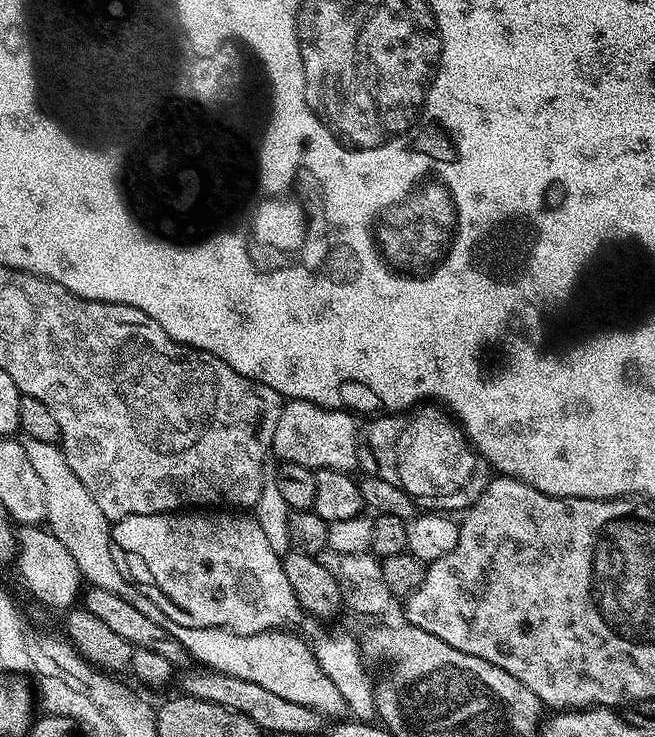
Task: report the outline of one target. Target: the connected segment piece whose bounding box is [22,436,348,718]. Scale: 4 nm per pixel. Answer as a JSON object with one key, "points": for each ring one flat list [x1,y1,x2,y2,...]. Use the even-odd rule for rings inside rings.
{"points":[[24,436,22,443,30,458,30,466,34,466,46,490,47,527,58,538,58,542,62,542,62,546,70,550,70,558,74,558,81,577,91,587,110,590,110,594,126,598,130,606,135,606,139,612,146,614,146,618,158,622,162,630,169,632,199,665,204,666,204,656,208,656,209,669,225,672,246,682,254,682,254,686,263,686,278,694,278,698,286,698,286,702,296,702,298,706,310,706,310,710,320,712,326,718,348,712,348,704,342,694,338,694,338,686,334,686,334,682,330,682,330,678,322,674,322,666,318,666,311,643,295,636,295,631,273,630,249,636,239,636,225,628,205,628,203,632,188,632,190,626,182,626,166,618,166,614,158,610,156,600,151,595,145,594,126,579,112,546,112,524,106,514,98,510,98,502,90,498,90,490,86,490,82,482,78,482,78,474,70,470,70,462,66,462,66,454,59,443,38,442,38,438,29,436],[204,644,208,644,208,652,204,652]]}

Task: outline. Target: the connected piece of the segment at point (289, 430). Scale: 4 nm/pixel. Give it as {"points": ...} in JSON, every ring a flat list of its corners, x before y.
{"points":[[288,400,282,410,282,418,278,418,278,426,274,429,274,438,270,449,277,461,285,464,297,464,310,469,325,468,339,472,355,473,356,463,360,460,362,452,362,432,356,429,357,417,342,408,323,408,309,400]]}

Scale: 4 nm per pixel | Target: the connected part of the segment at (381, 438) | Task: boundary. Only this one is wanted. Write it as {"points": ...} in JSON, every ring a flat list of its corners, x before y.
{"points":[[424,402,419,406,402,412,393,412,391,414,380,414,375,417,376,420,369,426,368,432,366,428,366,448,372,451,372,460,376,463,375,471,386,482,394,482,394,486,398,486,402,490,406,490,406,494,410,494,413,501,419,502,421,505,427,506,432,510,443,510,445,513,455,513,455,508,459,510,466,510,479,498,482,494,482,490,488,484,490,479,490,465,471,444,468,443,468,437,464,434,464,429,460,427,459,423,443,407,437,406,432,402]]}

